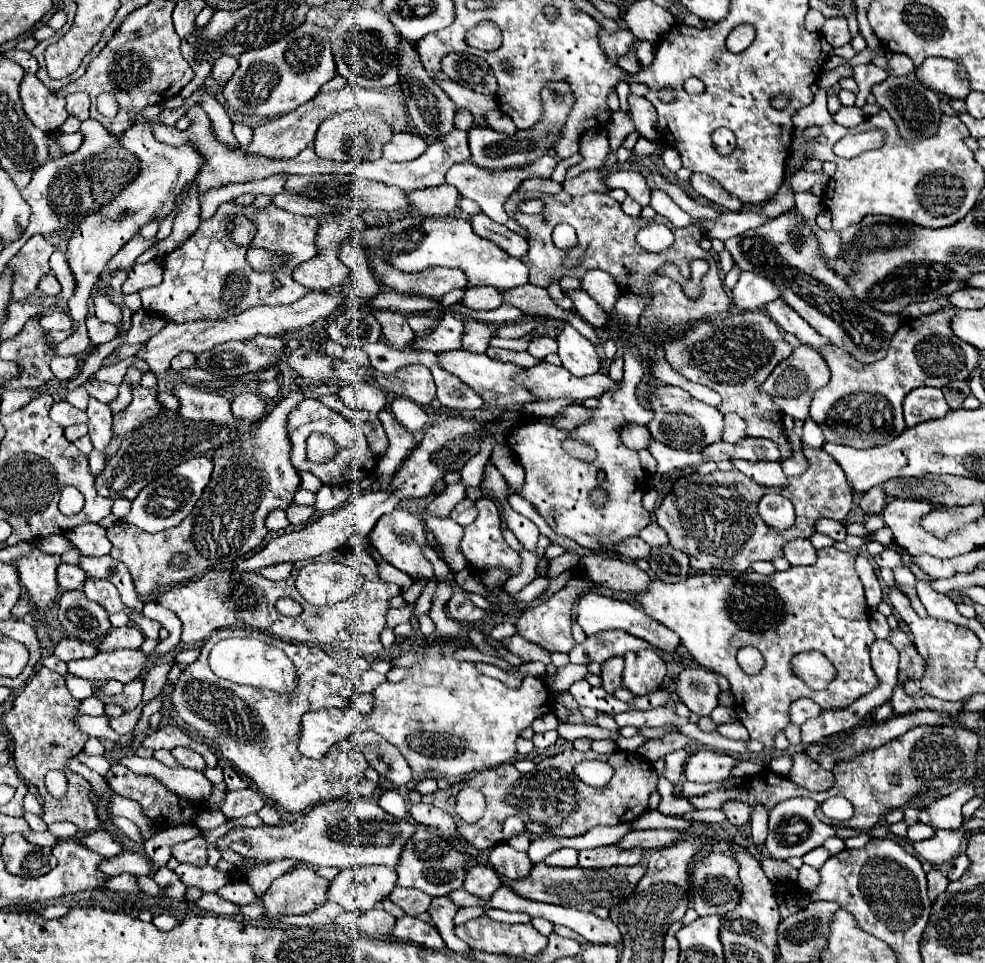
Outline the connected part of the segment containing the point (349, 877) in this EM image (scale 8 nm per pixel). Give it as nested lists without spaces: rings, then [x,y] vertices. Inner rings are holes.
[[[387,866],[341,870],[331,882],[329,900],[349,912],[367,912],[393,892],[395,882],[397,872]]]

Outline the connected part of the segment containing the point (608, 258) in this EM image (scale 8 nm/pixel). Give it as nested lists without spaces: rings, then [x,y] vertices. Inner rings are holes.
[[[515,190],[509,196],[507,204],[505,204],[505,212],[507,212],[507,216],[511,220],[515,220],[529,234],[529,254],[527,254],[527,258],[523,256],[523,264],[529,268],[529,282],[531,284],[541,286],[541,288],[549,288],[551,282],[553,282],[553,274],[559,274],[559,278],[563,274],[583,278],[583,274],[587,270],[599,268],[599,270],[611,274],[621,290],[627,290],[627,292],[637,294],[637,296],[649,296],[651,298],[651,302],[643,308],[639,328],[645,334],[645,338],[655,342],[655,344],[663,342],[659,338],[673,336],[673,332],[685,330],[685,326],[689,326],[689,324],[695,324],[699,320],[709,320],[709,318],[713,318],[713,316],[717,316],[717,314],[731,308],[731,300],[729,300],[725,288],[721,286],[719,268],[717,268],[717,262],[715,262],[713,254],[699,248],[699,242],[705,236],[701,224],[691,224],[691,226],[685,226],[685,228],[673,228],[675,246],[665,250],[665,252],[653,254],[653,252],[645,252],[635,240],[637,230],[641,226],[647,226],[649,220],[643,218],[643,216],[637,216],[637,218],[627,216],[621,210],[621,204],[617,200],[613,200],[609,194],[605,194],[605,192],[589,192],[589,194],[583,194],[583,196],[571,196],[567,192],[559,192],[559,194],[541,194],[539,192],[539,200],[545,204],[541,214],[521,212],[519,204],[527,202],[527,200],[537,200],[537,192]],[[561,222],[571,224],[575,228],[575,232],[577,232],[579,242],[577,242],[577,246],[573,246],[569,250],[557,248],[553,244],[553,240],[551,240],[553,228],[557,224],[561,224]],[[565,254],[581,256],[583,264],[579,268],[575,268],[573,272],[557,272],[557,264],[561,262],[561,258]],[[693,258],[705,258],[709,262],[709,266],[711,266],[707,276],[703,276],[703,280],[701,280],[701,296],[699,298],[689,298],[681,290],[681,286],[677,282],[671,282],[667,278],[657,276],[657,268],[661,268],[661,264],[675,262],[679,266],[683,278],[689,280],[691,278],[689,264],[691,264]]]

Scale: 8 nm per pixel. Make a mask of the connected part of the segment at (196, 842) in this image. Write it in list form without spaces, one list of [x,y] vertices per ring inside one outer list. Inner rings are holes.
[[[197,836],[193,840],[175,844],[171,848],[171,854],[179,862],[189,862],[189,864],[195,864],[195,866],[205,866],[207,864],[207,842],[201,836]]]

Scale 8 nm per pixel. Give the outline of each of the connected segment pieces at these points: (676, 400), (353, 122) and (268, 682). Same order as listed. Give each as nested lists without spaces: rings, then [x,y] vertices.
[[[659,386],[653,392],[645,394],[645,398],[651,402],[651,408],[655,410],[655,420],[647,424],[655,440],[675,450],[699,450],[723,440],[723,414],[717,408],[695,400],[683,388]]]
[[[343,112],[343,114],[329,116],[321,124],[321,128],[315,136],[315,154],[319,158],[337,160],[337,162],[377,160],[377,158],[381,158],[381,150],[391,140],[391,136],[393,136],[393,130],[387,124],[383,124],[383,120],[379,120],[379,116],[361,114],[361,112]]]
[[[227,638],[217,642],[209,654],[209,666],[211,672],[223,680],[253,688],[267,688],[275,694],[292,694],[298,684],[293,662],[279,648],[257,638]]]

